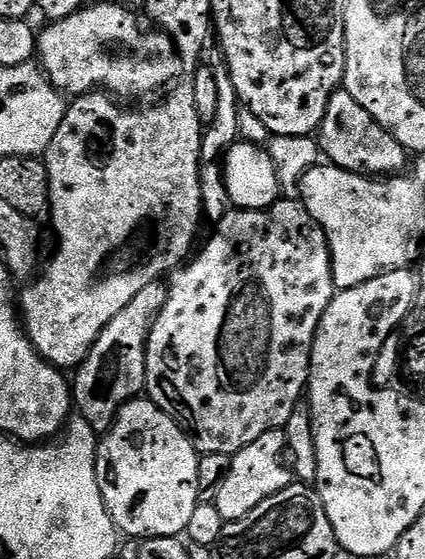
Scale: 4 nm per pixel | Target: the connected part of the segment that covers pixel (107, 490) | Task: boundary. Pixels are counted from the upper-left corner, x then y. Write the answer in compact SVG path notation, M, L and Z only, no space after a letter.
M134 399L128 401L119 411L115 423L109 428L108 433L100 438L97 446L97 478L99 479L99 491L103 495L103 503L111 515L113 524L126 538L138 539L173 539L185 533L187 523L191 523L191 515L199 503L197 492L199 491L199 454L191 443L191 439L178 425L173 422L171 415L164 413L161 408L148 399Z

